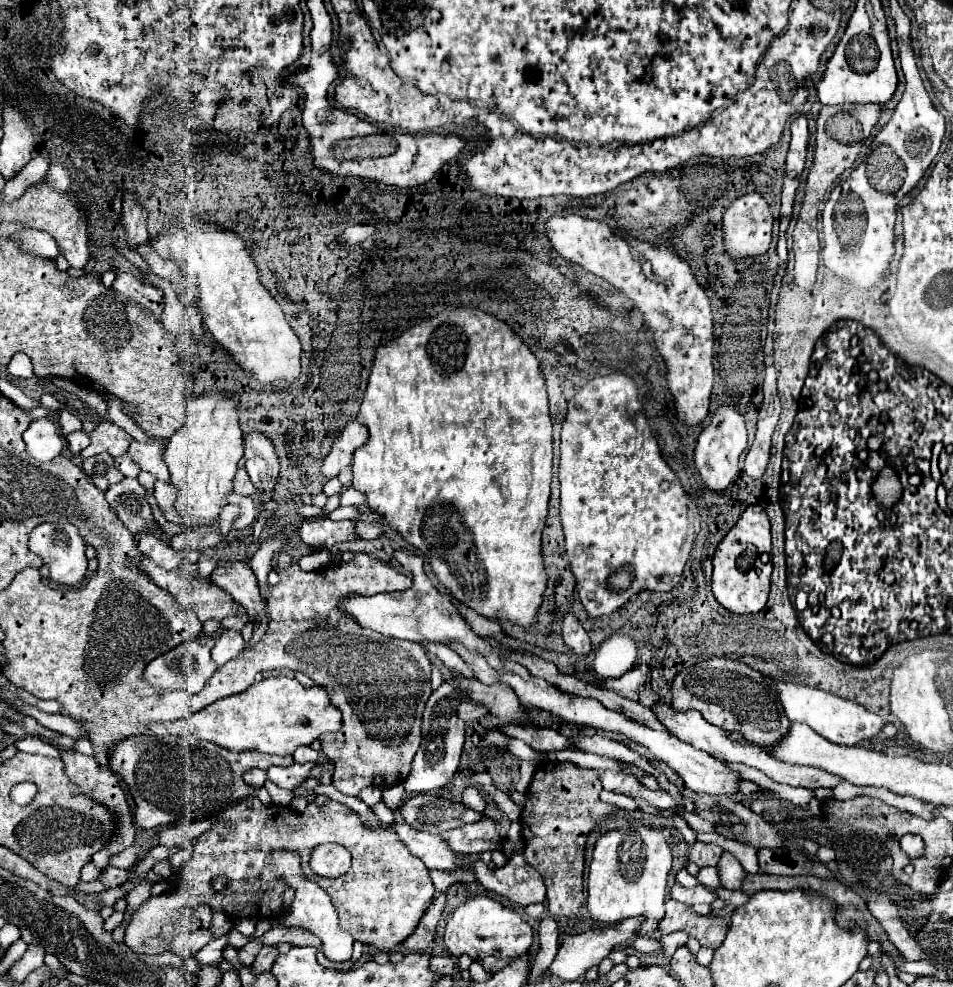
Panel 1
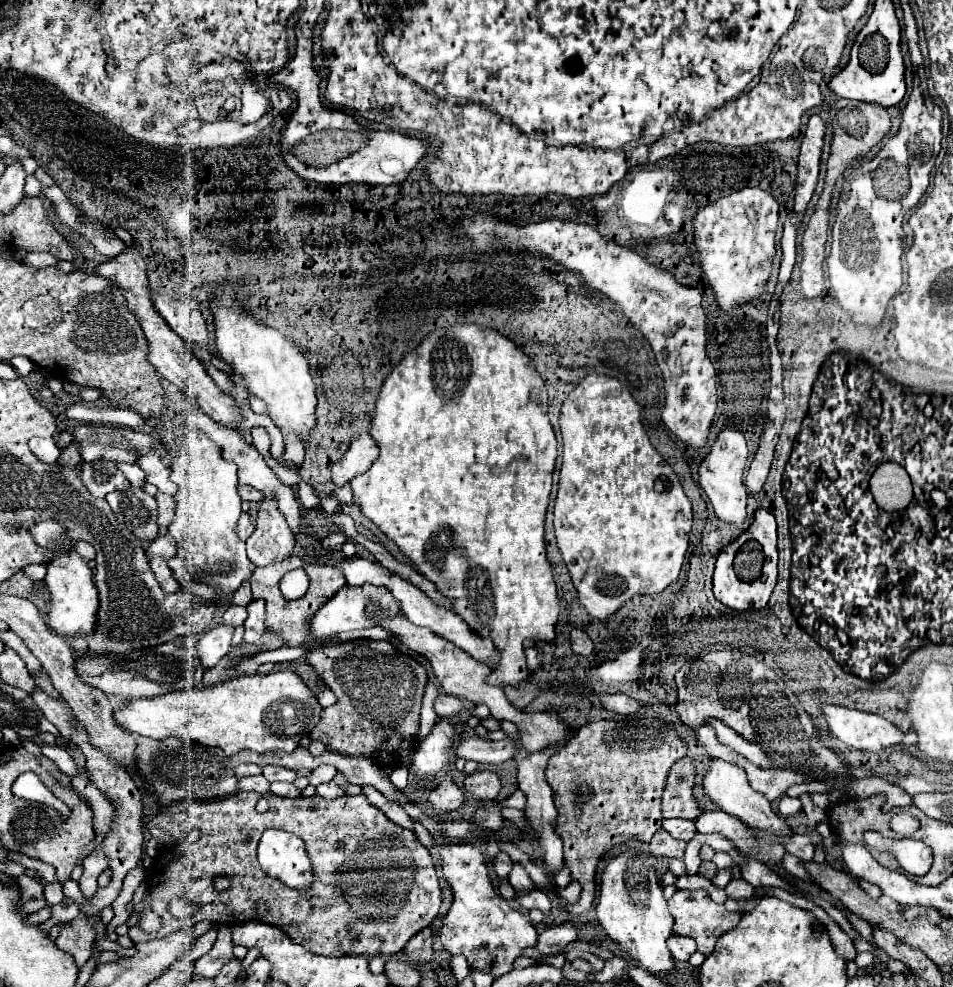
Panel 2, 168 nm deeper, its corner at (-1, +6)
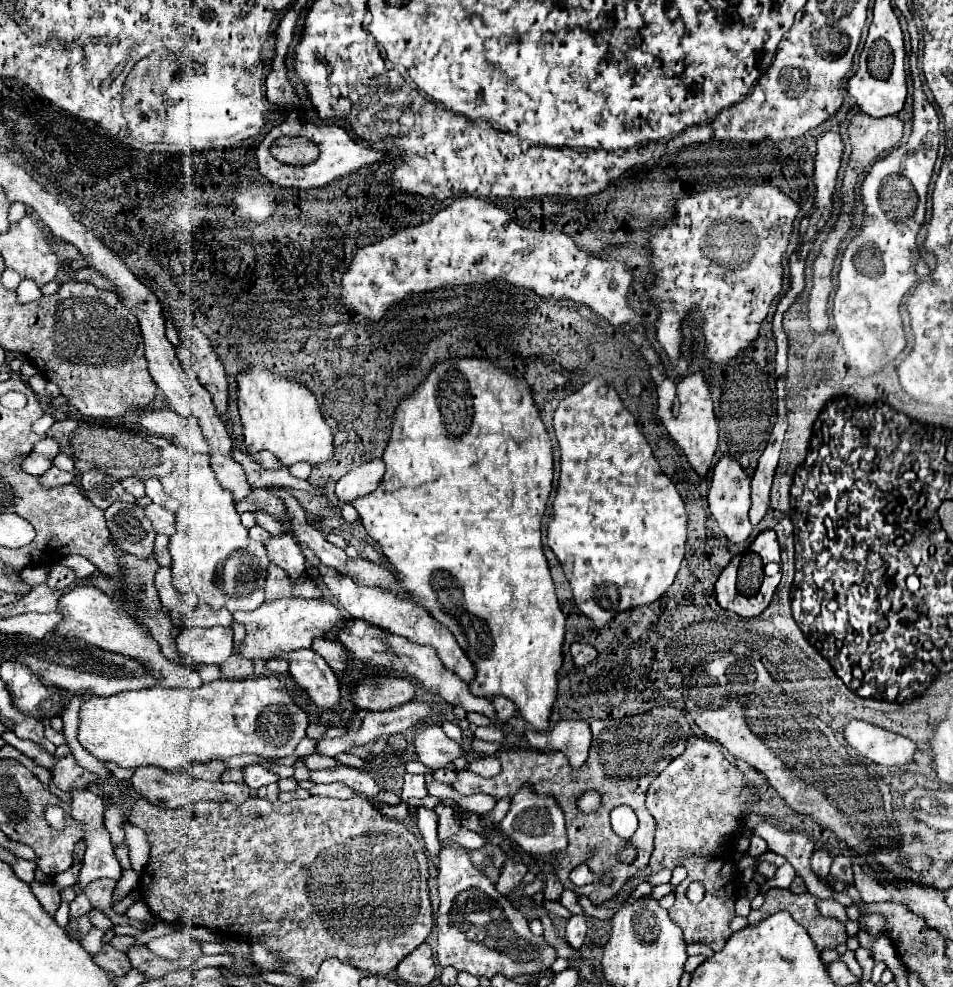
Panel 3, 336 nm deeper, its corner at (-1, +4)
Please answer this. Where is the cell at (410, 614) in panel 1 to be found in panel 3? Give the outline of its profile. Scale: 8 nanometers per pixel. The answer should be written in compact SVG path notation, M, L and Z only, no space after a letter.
M278 598L274 602L262 604L254 612L234 612L234 620L244 624L246 636L238 646L238 652L248 660L272 660L290 650L310 648L312 640L318 636L328 636L342 624L340 610L328 600L300 600L300 598Z

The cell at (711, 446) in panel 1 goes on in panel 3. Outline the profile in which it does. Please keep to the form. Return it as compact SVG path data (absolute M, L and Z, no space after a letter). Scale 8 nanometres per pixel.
M724 456L714 466L712 484L710 484L710 490L708 490L708 504L710 504L712 516L716 518L718 526L722 528L724 536L730 542L740 544L740 542L748 540L748 536L752 534L752 526L750 526L750 520L748 520L748 510L752 506L752 502L750 502L750 476L740 468L740 464L734 458Z

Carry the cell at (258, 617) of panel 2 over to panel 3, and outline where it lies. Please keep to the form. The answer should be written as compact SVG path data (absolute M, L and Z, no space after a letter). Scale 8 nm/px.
M308 648L282 654L280 658L290 664L290 674L302 688L308 690L310 700L316 706L330 710L340 706L340 682L320 654Z

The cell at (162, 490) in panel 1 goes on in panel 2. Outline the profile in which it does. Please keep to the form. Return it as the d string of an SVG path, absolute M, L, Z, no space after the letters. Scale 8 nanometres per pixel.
M162 492L156 494L156 502L158 502L158 524L160 526L168 526L174 518L174 498L172 496L166 496Z

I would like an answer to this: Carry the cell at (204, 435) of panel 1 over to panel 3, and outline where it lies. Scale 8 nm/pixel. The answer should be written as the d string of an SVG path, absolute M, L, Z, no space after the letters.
M194 454L190 458L190 466L180 480L180 490L174 496L180 500L180 510L176 514L176 534L168 544L172 554L172 586L184 594L196 594L212 610L228 608L232 614L236 610L256 610L264 602L264 592L222 592L220 586L226 560L234 552L248 550L250 538L234 508L232 494L218 484L208 454Z

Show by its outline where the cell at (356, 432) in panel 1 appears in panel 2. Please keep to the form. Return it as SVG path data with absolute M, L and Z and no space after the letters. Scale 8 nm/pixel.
M360 434L350 442L346 454L332 464L332 482L342 486L354 476L368 470L368 466L378 458L378 446L370 434Z

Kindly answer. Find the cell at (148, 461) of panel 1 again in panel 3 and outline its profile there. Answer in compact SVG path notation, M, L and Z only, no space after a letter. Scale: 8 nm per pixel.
M150 478L150 480L146 480L146 482L144 482L144 486L146 486L146 496L148 496L154 504L164 506L164 508L166 508L166 510L170 510L170 512L178 512L178 502L176 502L174 498L170 498L170 496L162 490L160 480Z

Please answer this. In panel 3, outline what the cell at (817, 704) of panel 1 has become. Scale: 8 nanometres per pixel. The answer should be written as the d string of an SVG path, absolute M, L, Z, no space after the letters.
M860 720L848 722L844 728L844 736L856 752L888 768L910 764L914 760L914 754L918 752L918 746L910 738Z

